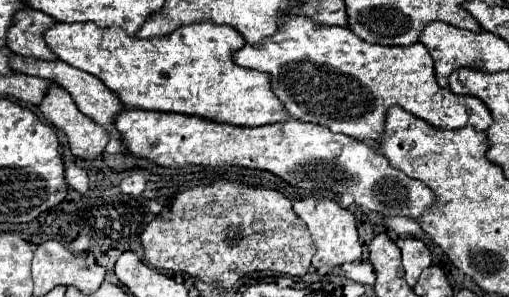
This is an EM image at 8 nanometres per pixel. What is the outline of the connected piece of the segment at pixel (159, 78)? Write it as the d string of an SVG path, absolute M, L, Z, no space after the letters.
M56 23L44 33L44 41L48 49L64 63L96 75L110 91L118 95L122 105L128 109L136 107L146 111L172 111L238 127L260 127L288 119L284 105L270 89L270 77L254 69L238 67L232 61L232 53L244 45L244 39L232 27L222 27L216 23L190 23L164 37L138 39L128 37L120 27L100 29L94 23Z

